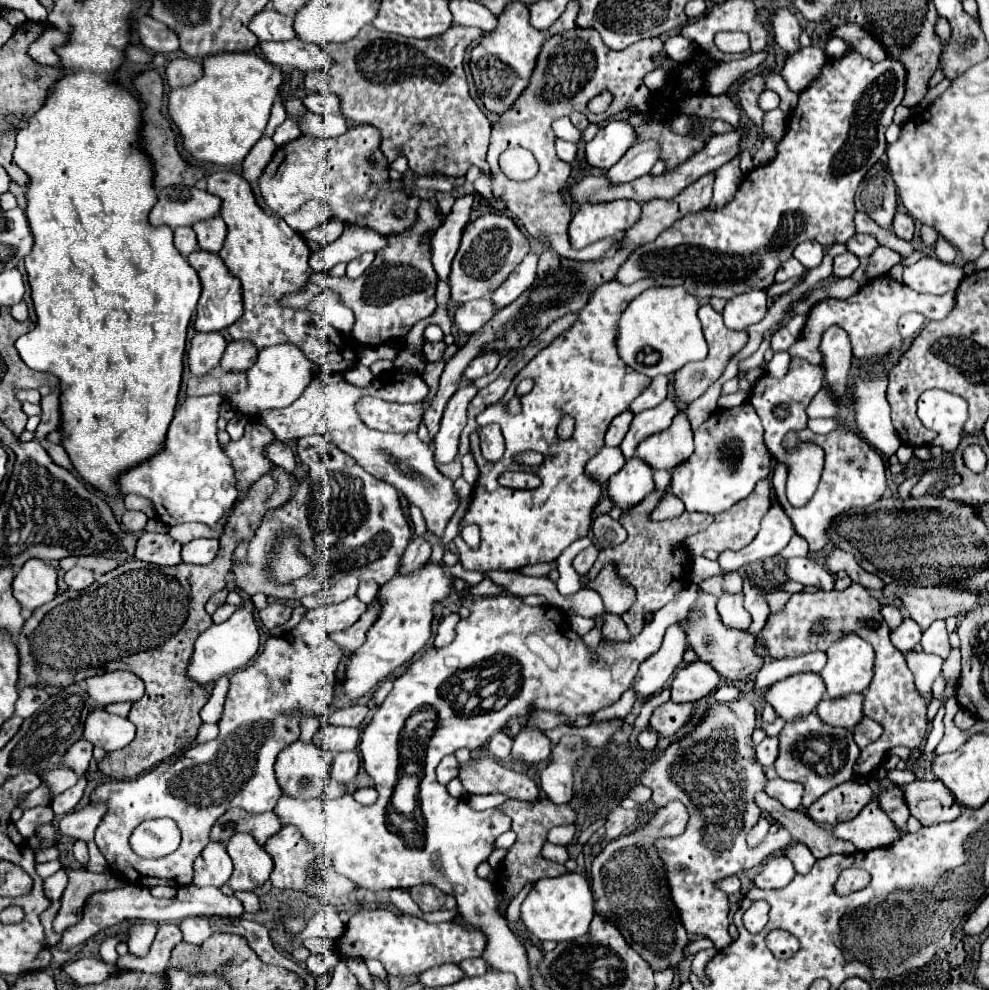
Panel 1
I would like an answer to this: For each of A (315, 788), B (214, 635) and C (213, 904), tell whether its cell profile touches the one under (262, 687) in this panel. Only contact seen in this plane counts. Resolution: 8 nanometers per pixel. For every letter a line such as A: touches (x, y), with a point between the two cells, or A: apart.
A: touches (275, 764)
B: touches (246, 665)
C: touches (139, 884)

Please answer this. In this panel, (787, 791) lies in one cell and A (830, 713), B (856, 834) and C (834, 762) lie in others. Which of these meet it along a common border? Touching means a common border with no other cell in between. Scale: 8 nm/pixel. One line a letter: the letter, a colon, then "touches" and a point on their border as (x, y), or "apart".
A: apart
B: apart
C: touches (799, 783)

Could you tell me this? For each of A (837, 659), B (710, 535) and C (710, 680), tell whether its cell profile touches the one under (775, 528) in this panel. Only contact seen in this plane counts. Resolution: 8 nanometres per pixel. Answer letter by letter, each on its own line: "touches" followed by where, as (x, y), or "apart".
A: apart
B: touches (753, 538)
C: apart

